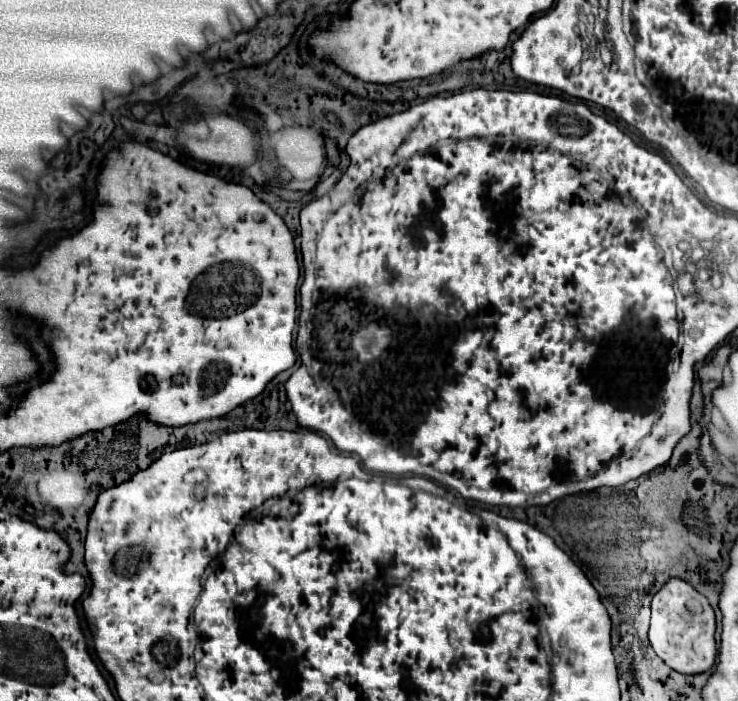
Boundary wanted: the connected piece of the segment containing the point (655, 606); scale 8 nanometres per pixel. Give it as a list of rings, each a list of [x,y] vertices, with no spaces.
[[[670,579],[656,591],[650,609],[652,609],[652,621],[648,635],[656,655],[668,667],[684,675],[696,675],[708,671],[716,659],[716,643],[714,643],[716,615],[708,599],[702,593],[698,593],[690,583],[682,579]]]

